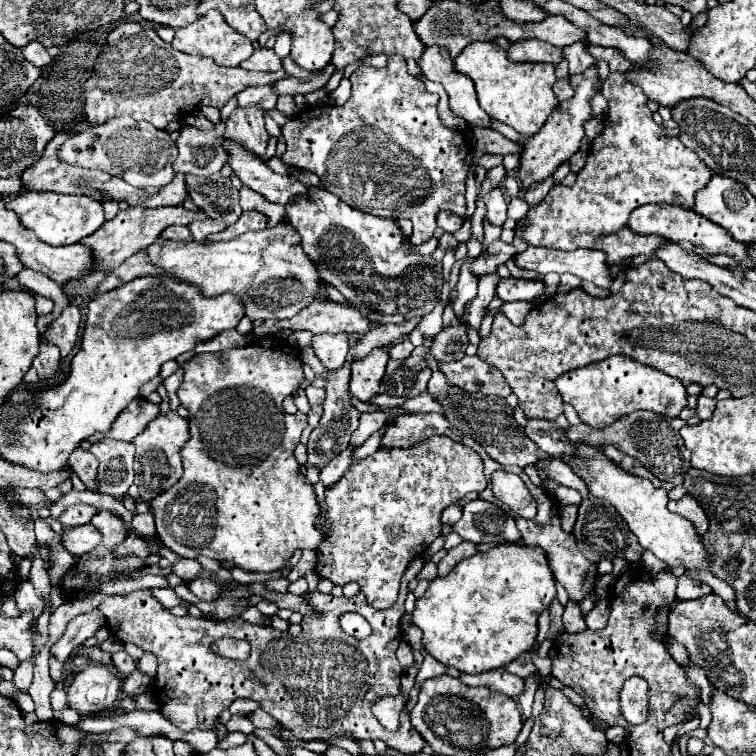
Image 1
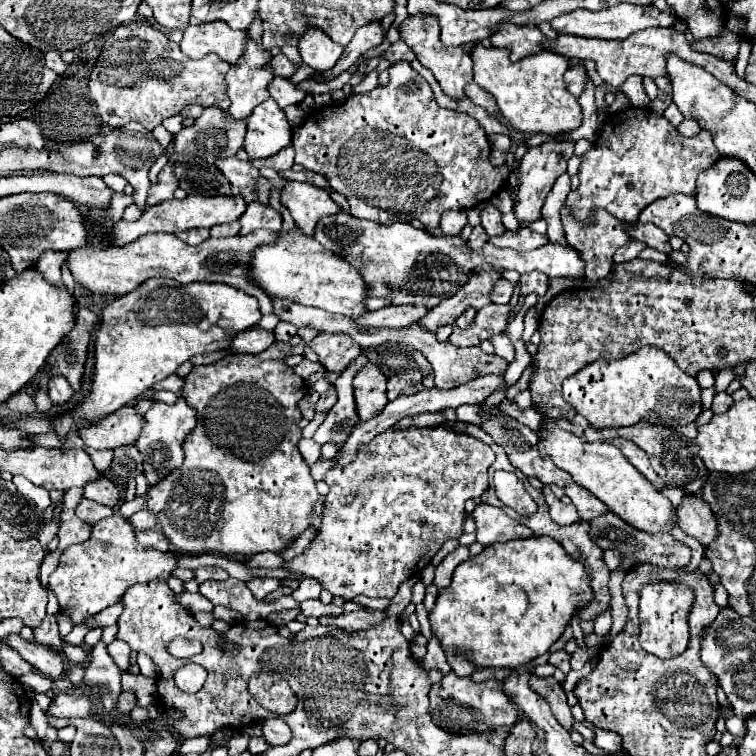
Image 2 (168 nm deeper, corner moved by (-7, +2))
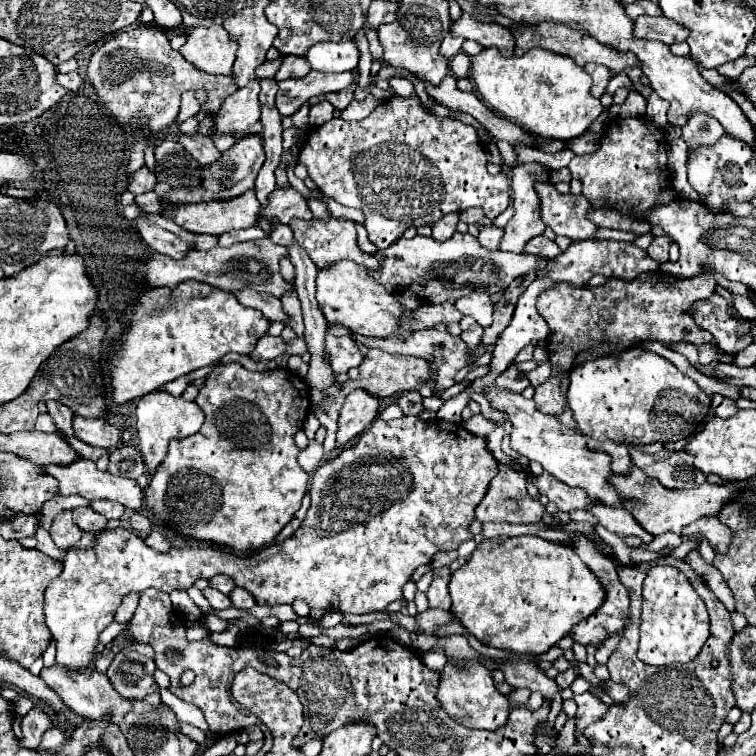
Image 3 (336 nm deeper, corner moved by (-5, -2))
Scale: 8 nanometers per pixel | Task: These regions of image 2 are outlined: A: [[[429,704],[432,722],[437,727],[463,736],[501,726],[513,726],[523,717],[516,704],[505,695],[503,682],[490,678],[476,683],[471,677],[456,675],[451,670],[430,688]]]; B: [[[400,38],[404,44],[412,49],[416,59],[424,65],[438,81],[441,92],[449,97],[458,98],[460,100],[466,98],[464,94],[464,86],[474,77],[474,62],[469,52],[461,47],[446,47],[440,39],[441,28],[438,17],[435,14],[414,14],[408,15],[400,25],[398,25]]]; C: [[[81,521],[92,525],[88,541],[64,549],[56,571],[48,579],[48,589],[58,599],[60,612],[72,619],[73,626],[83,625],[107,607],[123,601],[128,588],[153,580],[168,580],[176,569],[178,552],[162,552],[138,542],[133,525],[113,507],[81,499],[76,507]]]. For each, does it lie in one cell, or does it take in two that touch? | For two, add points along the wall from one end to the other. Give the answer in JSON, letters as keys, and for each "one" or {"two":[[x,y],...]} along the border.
{"A":"one","B":"one","C":{"two":[[116,511],[104,518],[92,525]]}}

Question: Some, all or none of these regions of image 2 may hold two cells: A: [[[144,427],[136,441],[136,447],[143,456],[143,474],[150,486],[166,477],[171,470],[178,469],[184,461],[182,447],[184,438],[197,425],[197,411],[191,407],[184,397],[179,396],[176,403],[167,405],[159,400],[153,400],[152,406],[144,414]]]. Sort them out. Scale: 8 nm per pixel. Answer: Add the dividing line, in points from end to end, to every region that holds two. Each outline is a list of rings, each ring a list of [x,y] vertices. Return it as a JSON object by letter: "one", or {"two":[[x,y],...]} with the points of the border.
{"A":"one"}

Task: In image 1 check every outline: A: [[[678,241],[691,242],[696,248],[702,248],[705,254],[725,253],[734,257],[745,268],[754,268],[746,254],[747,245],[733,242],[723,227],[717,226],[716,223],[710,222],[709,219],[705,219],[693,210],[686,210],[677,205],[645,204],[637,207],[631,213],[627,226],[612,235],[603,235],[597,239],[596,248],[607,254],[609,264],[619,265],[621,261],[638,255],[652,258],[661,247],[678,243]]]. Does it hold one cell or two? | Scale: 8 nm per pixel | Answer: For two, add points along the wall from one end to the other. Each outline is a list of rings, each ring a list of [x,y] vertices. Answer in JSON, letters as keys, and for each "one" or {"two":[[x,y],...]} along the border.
{"A":{"two":[[627,225],[630,230],[639,234],[655,234],[670,239],[673,242]]}}

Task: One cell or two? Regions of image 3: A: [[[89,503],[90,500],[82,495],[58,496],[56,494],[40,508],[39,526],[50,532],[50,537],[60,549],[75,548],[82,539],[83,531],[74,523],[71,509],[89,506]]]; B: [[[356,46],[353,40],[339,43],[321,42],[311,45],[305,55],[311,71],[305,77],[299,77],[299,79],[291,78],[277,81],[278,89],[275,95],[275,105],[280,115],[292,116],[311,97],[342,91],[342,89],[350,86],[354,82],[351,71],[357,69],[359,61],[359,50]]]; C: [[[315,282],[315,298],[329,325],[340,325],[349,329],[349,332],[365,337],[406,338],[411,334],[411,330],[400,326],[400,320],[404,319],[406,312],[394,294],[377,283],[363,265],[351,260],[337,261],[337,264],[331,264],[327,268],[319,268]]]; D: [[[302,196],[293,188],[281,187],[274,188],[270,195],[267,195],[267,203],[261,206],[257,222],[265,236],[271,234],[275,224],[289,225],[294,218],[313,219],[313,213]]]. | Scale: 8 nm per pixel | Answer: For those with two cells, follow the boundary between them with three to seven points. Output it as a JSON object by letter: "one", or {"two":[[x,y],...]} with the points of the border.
{"A":{"two":[[70,510],[62,510],[51,522],[49,530]]},"B":{"two":[[311,69],[322,72],[350,71]]},"C":"one","D":"one"}

